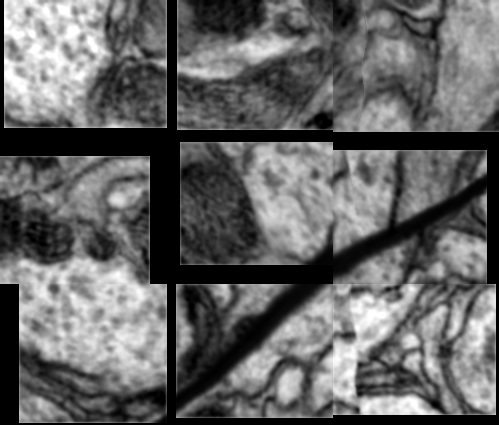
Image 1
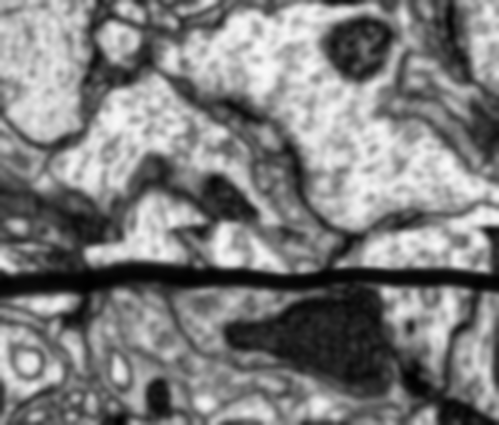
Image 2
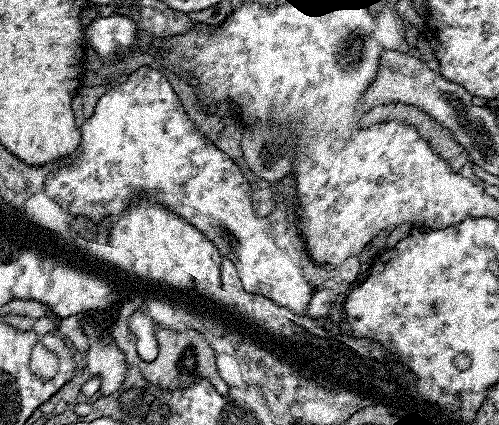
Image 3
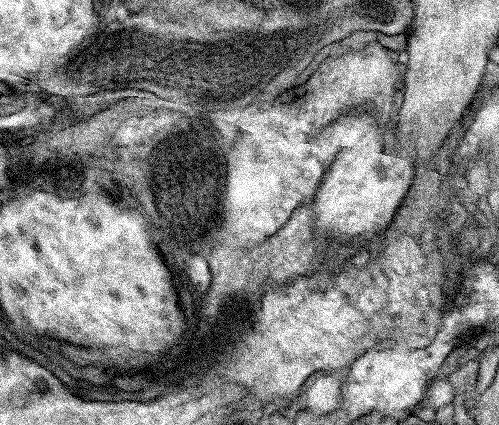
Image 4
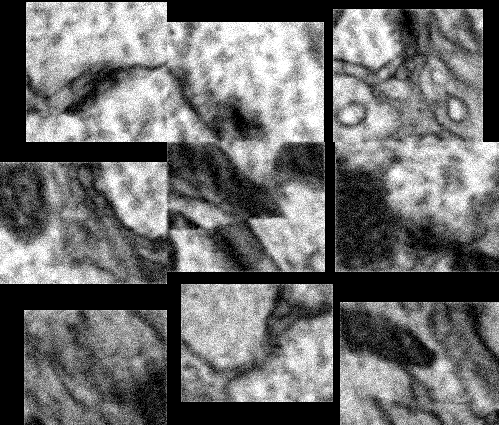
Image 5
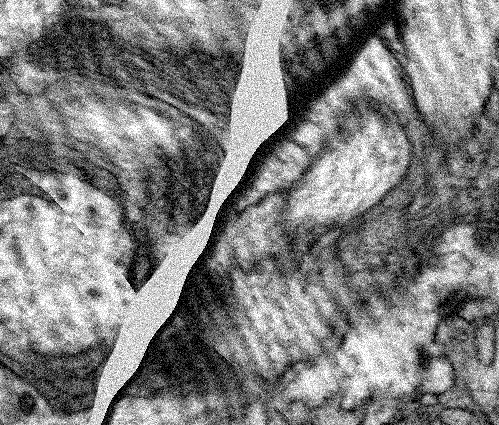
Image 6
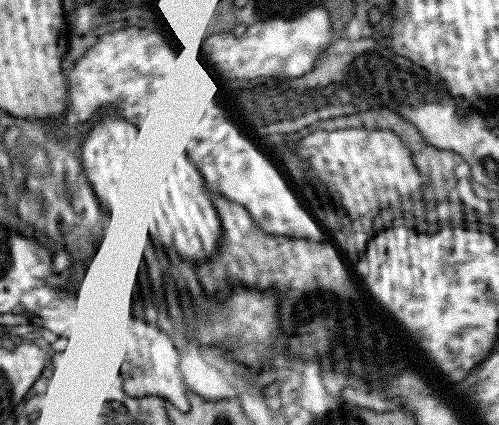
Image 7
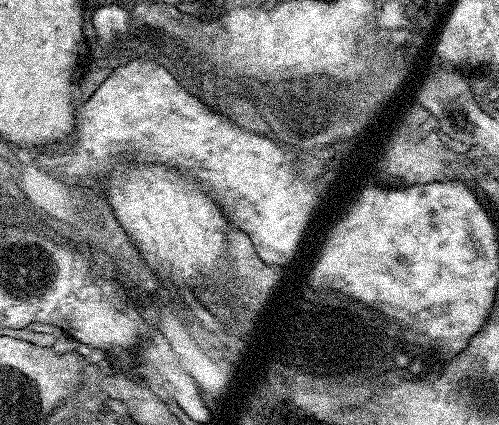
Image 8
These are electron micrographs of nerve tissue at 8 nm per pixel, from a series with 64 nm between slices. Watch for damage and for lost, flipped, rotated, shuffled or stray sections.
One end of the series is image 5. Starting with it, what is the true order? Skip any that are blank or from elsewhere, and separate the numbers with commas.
5, 2, 3, 8, 7, 6, 4, 1

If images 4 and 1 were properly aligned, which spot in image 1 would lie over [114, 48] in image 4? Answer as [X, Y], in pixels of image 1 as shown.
[133, 86]

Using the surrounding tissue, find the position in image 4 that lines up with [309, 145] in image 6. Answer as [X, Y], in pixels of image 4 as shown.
[325, 159]

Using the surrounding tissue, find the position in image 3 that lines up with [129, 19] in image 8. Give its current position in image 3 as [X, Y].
[132, 28]

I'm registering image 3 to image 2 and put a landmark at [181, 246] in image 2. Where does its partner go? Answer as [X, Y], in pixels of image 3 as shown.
[216, 254]

